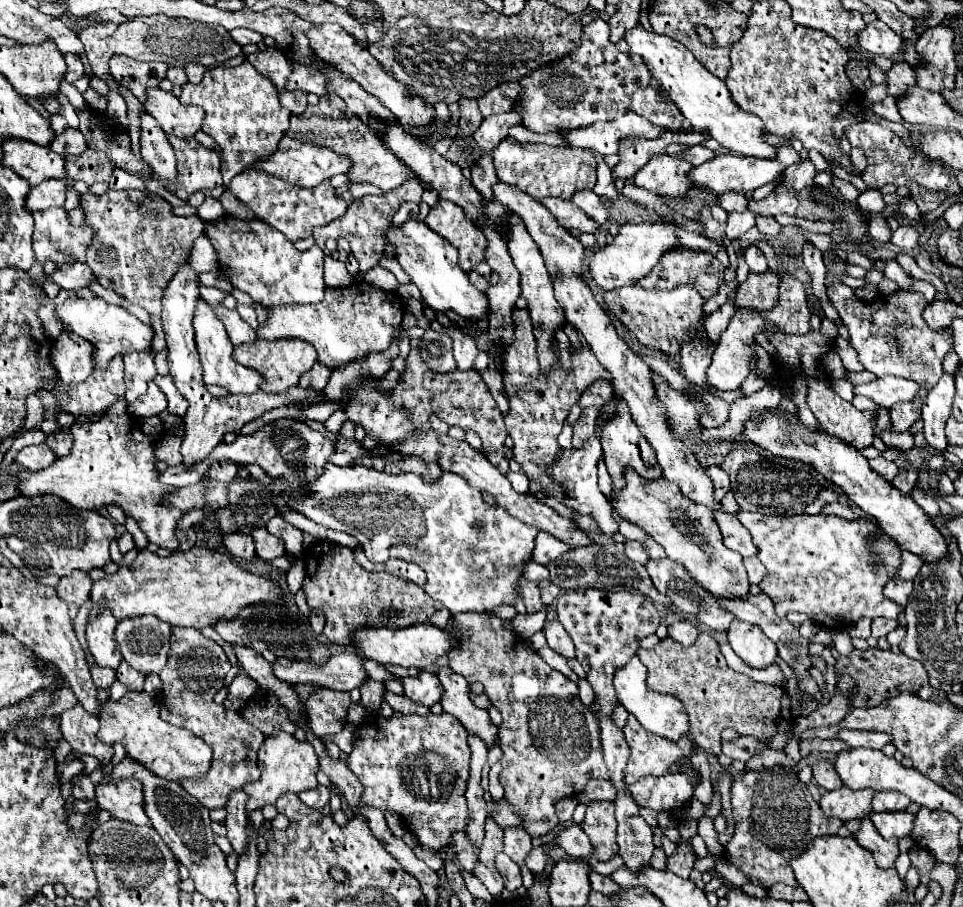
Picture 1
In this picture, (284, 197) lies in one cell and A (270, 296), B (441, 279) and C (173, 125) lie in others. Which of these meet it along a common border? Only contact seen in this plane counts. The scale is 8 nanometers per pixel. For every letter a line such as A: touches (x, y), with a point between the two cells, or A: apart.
A: touches (275, 229)
B: apart
C: apart

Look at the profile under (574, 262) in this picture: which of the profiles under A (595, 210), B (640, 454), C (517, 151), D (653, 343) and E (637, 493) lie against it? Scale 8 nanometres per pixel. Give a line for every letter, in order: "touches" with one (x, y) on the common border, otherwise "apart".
A: apart
B: touches (641, 432)
C: touches (520, 190)
D: touches (609, 313)
E: touches (710, 510)

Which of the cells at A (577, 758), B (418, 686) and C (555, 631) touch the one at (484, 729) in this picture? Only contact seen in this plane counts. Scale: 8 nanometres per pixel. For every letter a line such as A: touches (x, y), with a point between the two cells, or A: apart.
A: touches (457, 673)
B: touches (441, 685)
C: apart

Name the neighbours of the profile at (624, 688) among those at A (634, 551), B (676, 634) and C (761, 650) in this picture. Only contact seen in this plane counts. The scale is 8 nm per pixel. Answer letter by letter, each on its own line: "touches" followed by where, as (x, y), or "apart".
A: apart
B: apart
C: apart

